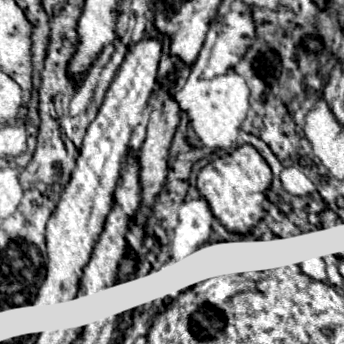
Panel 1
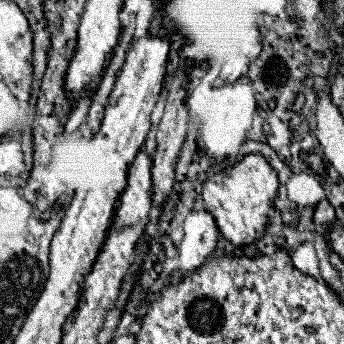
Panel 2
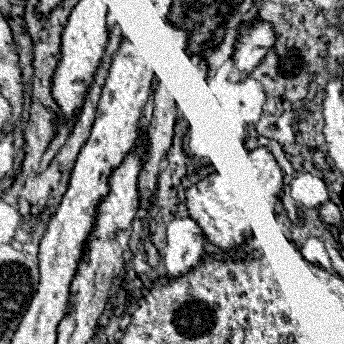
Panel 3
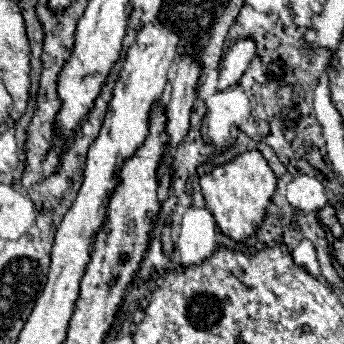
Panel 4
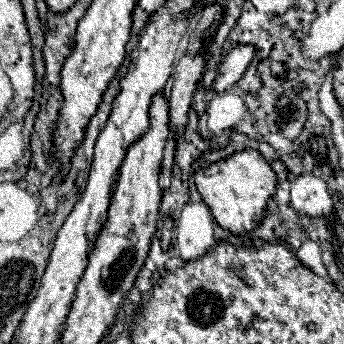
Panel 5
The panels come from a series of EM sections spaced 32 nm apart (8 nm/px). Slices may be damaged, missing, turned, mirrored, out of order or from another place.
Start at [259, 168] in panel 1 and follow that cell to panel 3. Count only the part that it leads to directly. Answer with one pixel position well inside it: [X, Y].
[225, 203]

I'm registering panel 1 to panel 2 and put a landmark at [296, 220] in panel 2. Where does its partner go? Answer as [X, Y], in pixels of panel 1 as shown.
[290, 211]

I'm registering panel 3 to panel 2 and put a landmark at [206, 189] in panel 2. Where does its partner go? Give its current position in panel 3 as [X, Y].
[190, 198]

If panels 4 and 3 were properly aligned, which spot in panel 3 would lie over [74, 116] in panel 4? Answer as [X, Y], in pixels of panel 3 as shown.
[67, 120]

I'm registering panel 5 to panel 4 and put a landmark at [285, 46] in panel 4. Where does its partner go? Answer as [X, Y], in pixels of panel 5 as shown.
[289, 48]

